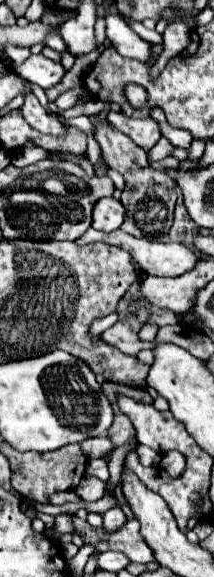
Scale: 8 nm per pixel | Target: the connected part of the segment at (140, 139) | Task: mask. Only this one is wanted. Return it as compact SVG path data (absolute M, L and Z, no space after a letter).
M111 110L109 112L109 120L113 122L113 126L117 126L123 134L127 134L143 150L151 150L159 142L159 138L161 138L159 126L151 118L135 120L135 118L129 118L129 116L121 114L121 112L113 112Z

